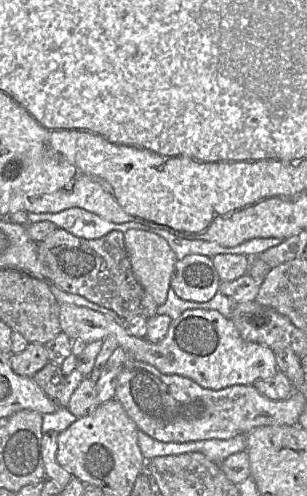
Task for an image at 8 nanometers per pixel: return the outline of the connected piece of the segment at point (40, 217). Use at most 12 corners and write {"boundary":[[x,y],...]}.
{"boundary":[[82,208],[30,213],[28,223],[50,221],[74,236],[97,239],[111,231],[143,230],[113,223]]}

